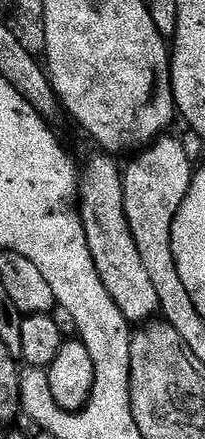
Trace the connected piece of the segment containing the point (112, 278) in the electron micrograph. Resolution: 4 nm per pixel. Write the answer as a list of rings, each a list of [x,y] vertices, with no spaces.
[[[96,153],[88,163],[88,180],[79,184],[79,198],[84,198],[84,205],[89,211],[89,215],[83,216],[84,229],[88,232],[88,246],[92,248],[96,268],[108,292],[112,294],[112,300],[119,305],[125,320],[142,321],[150,311],[157,310],[156,290],[150,282],[150,273],[146,273],[142,265],[142,257],[136,248],[132,230],[124,218],[121,172],[108,159],[111,158],[107,154]]]

